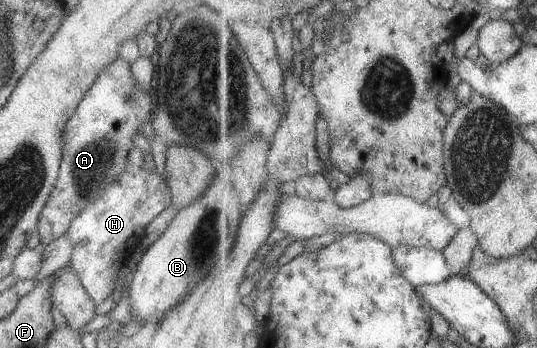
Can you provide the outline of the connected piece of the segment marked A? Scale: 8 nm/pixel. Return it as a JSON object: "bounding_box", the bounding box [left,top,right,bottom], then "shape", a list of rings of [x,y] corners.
{"bounding_box":[37,57,155,246],"shape":[[[118,57],[104,67],[65,124],[58,178],[37,222],[40,246],[65,234],[72,219],[126,171],[127,153],[135,147],[133,137],[139,133],[140,125],[150,121],[155,108],[147,89],[131,75],[129,65],[128,61]]]}

